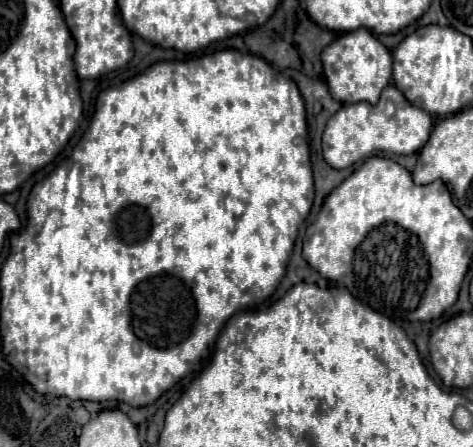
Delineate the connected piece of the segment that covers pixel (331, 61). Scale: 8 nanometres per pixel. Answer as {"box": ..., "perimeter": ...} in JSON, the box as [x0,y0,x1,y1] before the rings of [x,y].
{"box":[321,29,391,105],"perimeter":[[[367,29],[343,33],[341,37],[337,37],[331,45],[323,49],[321,61],[331,97],[345,105],[359,101],[375,105],[379,101],[383,87],[387,87],[391,81],[391,53]]]}

